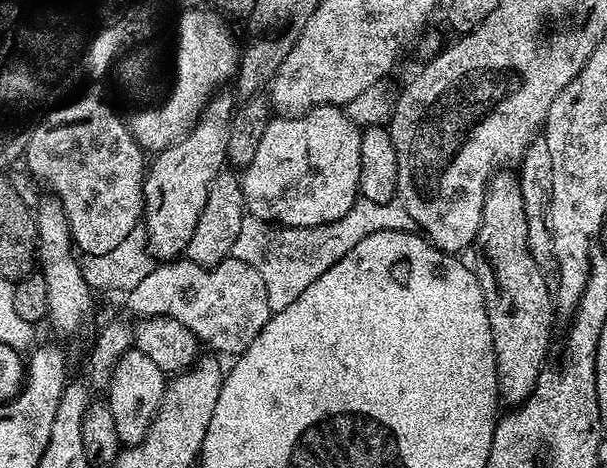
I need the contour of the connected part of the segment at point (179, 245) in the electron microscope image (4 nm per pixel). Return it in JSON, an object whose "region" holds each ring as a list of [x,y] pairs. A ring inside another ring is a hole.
{"region":[[[214,93],[205,110],[197,117],[197,123],[192,130],[180,138],[178,142],[172,142],[166,150],[160,151],[157,158],[148,163],[145,171],[145,212],[143,225],[149,238],[149,249],[157,260],[177,260],[182,257],[195,233],[195,224],[199,224],[199,212],[203,212],[203,204],[207,204],[207,188],[211,188],[211,180],[221,173],[227,162],[227,139],[231,137],[231,120],[235,109],[235,98],[232,93]]]}

